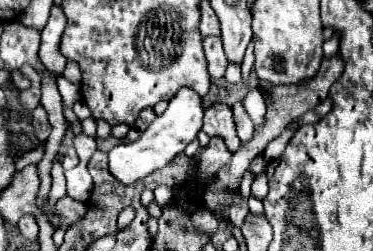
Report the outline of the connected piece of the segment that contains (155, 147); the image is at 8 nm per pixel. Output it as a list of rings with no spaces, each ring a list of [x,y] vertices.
[[[183,87],[179,93],[169,101],[169,107],[163,115],[155,117],[155,121],[143,131],[143,135],[133,143],[121,143],[109,151],[109,173],[123,185],[131,185],[139,179],[145,179],[153,171],[165,167],[175,155],[185,151],[185,147],[197,139],[203,121],[203,105],[201,97]]]

